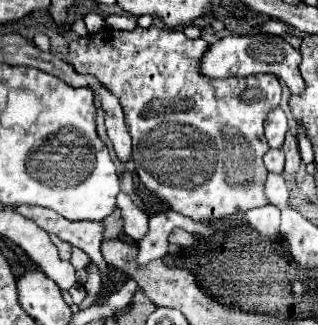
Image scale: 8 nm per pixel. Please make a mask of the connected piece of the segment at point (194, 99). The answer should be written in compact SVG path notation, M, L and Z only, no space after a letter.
M155 25L131 31L107 27L101 33L83 35L69 45L69 61L75 71L95 75L119 97L125 125L133 137L135 171L141 183L173 211L195 221L215 221L267 203L263 195L267 177L263 155L269 145L263 139L263 123L267 113L275 109L281 99L281 83L269 73L229 79L203 77L203 73L199 73L199 61L207 49L205 39L191 41L179 29L159 29Z

